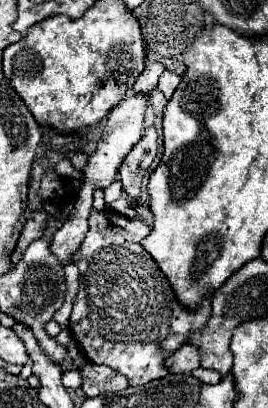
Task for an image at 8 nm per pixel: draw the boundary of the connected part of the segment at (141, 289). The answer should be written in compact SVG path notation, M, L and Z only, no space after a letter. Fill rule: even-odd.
M125 192L105 208L109 211L91 211L87 237L73 255L73 263L81 273L81 285L73 299L69 329L73 339L83 345L83 353L91 363L107 365L125 375L131 385L141 387L153 379L169 375L163 361L187 343L191 331L207 325L211 315L211 295L203 297L197 311L179 305L167 277L141 245L151 233L149 225L153 223L153 213L131 201ZM125 207L133 207L139 217L127 219L125 215L119 215L123 214Z

